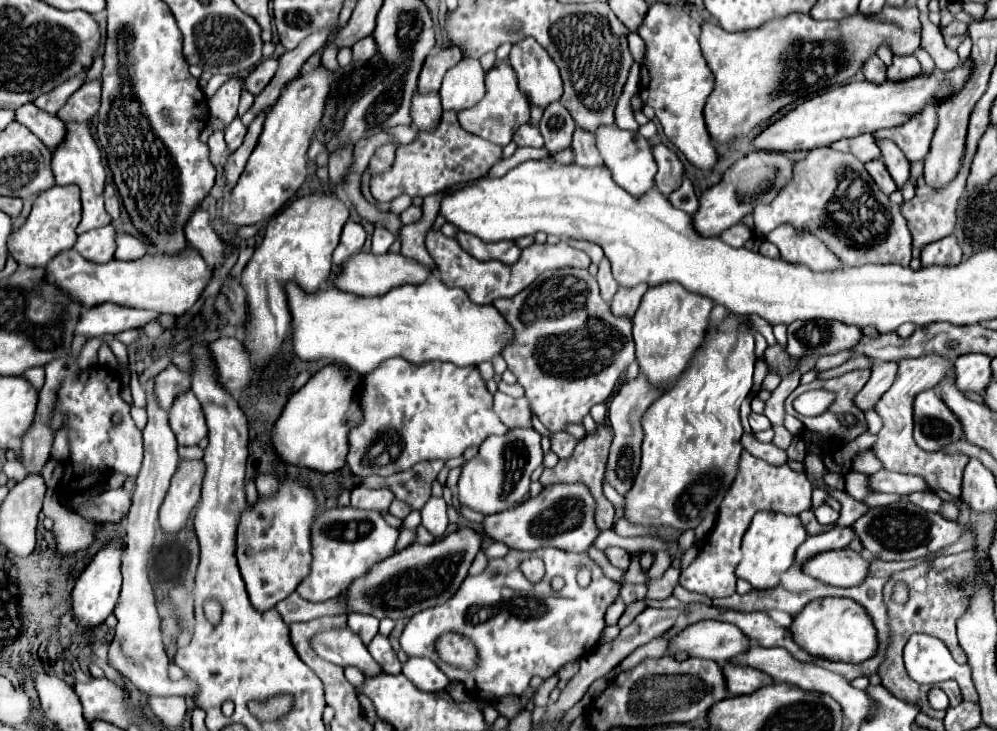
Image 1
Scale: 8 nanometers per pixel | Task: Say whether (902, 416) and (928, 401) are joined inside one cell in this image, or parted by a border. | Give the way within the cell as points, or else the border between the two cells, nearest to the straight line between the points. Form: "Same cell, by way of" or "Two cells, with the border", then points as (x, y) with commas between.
Two cells, with the border (936, 389), (920, 392), (914, 400), (913, 437), (916, 444), (926, 450), (926, 452), (941, 451)

